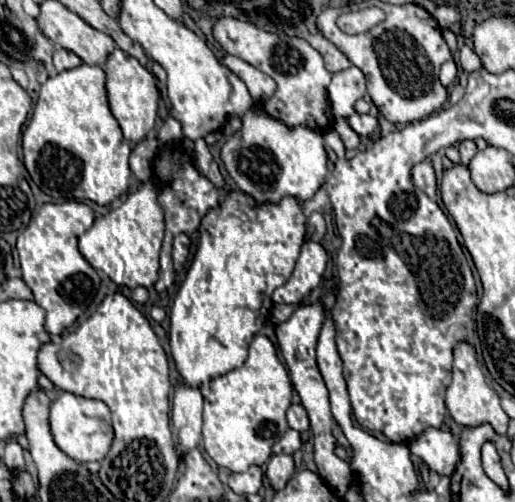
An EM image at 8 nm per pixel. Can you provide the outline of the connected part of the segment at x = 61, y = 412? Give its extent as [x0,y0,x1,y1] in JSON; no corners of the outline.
[50,392,114,462]

